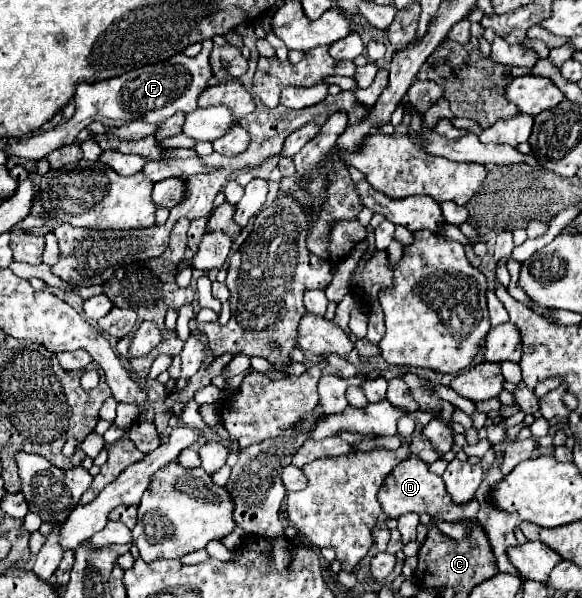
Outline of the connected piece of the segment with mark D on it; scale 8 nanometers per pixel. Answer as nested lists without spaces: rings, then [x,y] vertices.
[[[414,454],[406,460],[402,460],[396,470],[392,470],[392,474],[384,480],[380,492],[378,492],[378,502],[384,510],[384,514],[388,518],[400,518],[402,514],[408,512],[416,512],[416,514],[430,514],[436,520],[444,520],[444,522],[470,522],[474,520],[474,516],[478,514],[480,504],[476,500],[470,500],[468,504],[454,504],[444,488],[444,480],[436,474],[432,474],[428,470],[428,466],[416,458]]]

